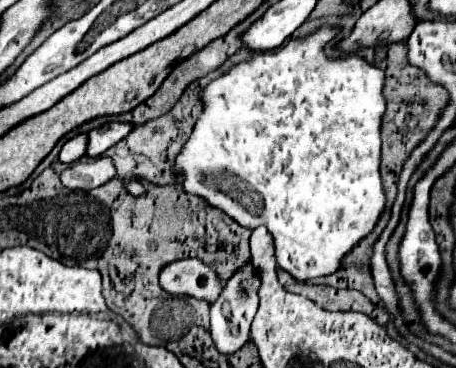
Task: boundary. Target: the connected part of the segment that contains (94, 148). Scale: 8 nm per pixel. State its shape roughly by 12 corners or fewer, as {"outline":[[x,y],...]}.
{"outline":[[117,121],[89,131],[85,155],[101,155],[131,123]]}

